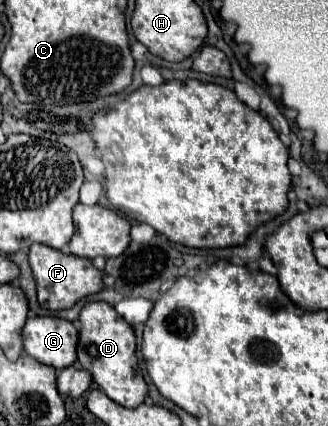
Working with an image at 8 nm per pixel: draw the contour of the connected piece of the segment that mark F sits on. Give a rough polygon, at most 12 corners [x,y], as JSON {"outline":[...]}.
{"outline":[[42,243],[30,245],[40,307],[70,309],[102,289],[102,271]]}

